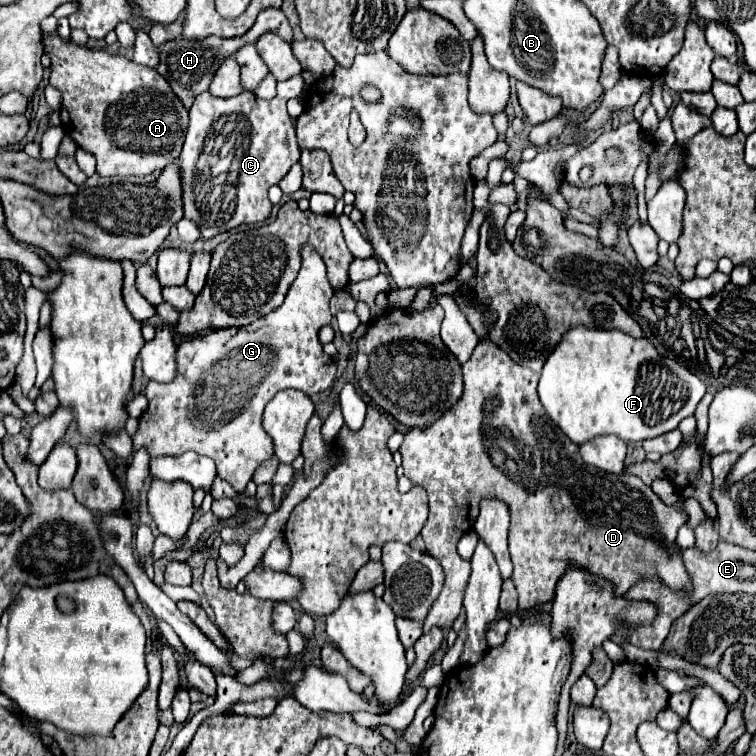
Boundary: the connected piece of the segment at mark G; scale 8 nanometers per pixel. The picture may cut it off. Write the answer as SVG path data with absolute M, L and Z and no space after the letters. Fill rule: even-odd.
M302 248L302 268L292 282L284 304L260 320L254 320L248 326L240 328L224 328L210 330L206 334L198 334L190 340L184 340L178 346L178 364L180 376L168 384L150 380L146 384L148 408L140 416L140 426L134 440L134 450L146 446L150 456L180 456L188 450L210 456L216 462L218 476L224 478L238 494L244 492L246 484L252 480L254 470L268 458L274 456L272 438L266 434L262 426L264 406L276 396L276 392L286 388L296 388L314 396L318 392L328 390L336 382L336 364L332 358L324 354L322 344L318 340L318 330L330 324L330 298L332 286L326 278L324 260L312 248Z

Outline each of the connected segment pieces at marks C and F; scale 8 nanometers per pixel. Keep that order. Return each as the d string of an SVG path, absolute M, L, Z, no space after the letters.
M296 74L286 82L278 82L278 94L272 100L256 98L252 92L242 92L234 98L216 98L210 92L196 96L178 162L184 218L198 226L204 240L240 224L264 222L270 216L268 188L278 184L300 158L286 102L300 96L302 90L304 80Z
M586 326L564 334L564 340L548 356L538 382L544 410L574 444L584 444L604 434L616 434L626 442L656 438L674 430L686 416L692 416L704 392L706 386L698 376L672 358L660 356L648 338L632 338L622 330L590 330Z

